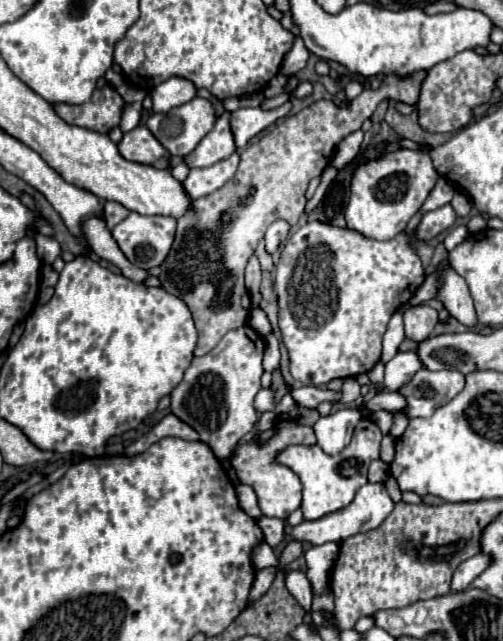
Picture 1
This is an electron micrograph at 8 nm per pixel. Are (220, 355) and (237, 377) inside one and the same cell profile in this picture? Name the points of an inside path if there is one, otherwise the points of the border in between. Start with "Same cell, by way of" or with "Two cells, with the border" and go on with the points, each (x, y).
Same cell, by way of (223, 369)

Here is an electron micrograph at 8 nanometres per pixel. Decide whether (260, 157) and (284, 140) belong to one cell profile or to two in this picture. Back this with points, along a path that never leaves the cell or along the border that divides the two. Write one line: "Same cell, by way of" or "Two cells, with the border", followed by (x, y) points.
Same cell, by way of (279, 158)

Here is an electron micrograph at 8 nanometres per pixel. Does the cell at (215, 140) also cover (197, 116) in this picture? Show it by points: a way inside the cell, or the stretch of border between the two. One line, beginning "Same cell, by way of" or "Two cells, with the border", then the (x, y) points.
Two cells, with the border (184, 159), (194, 152), (200, 141), (214, 128), (214, 123), (217, 119)

